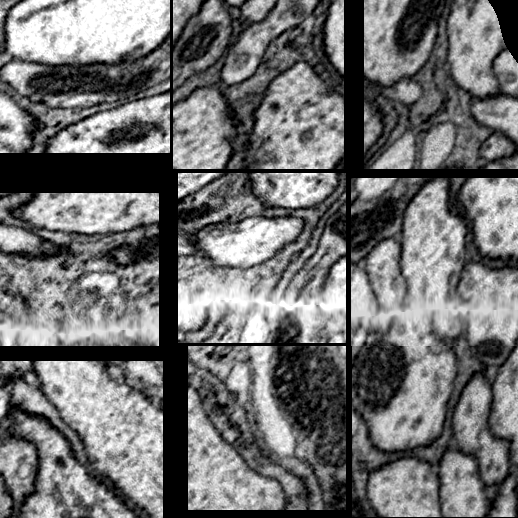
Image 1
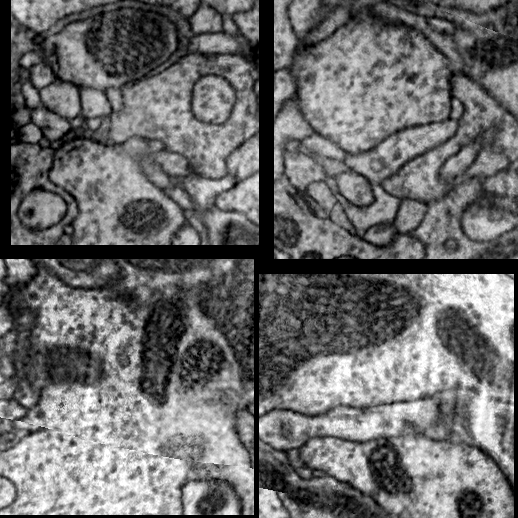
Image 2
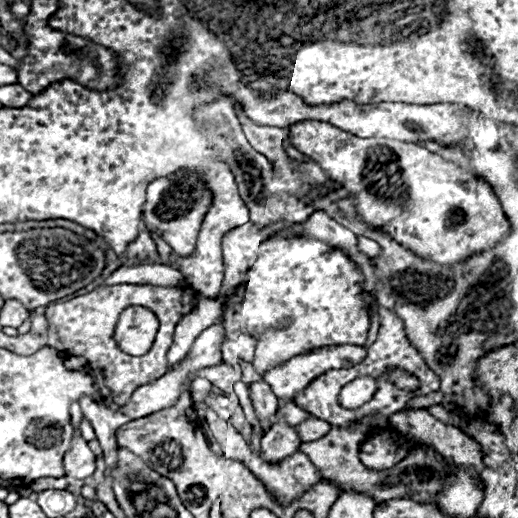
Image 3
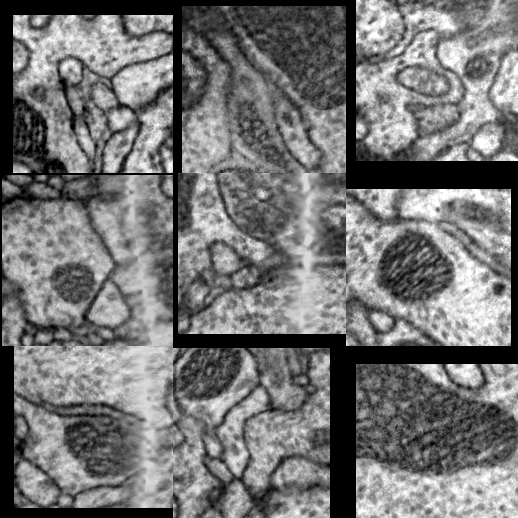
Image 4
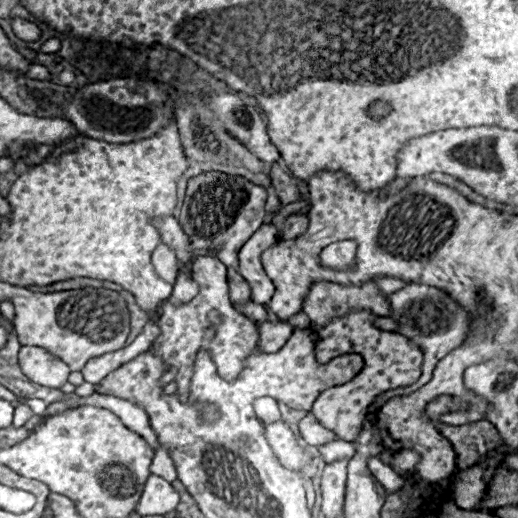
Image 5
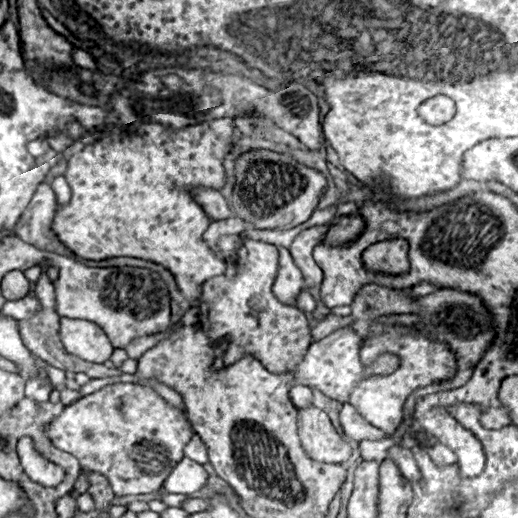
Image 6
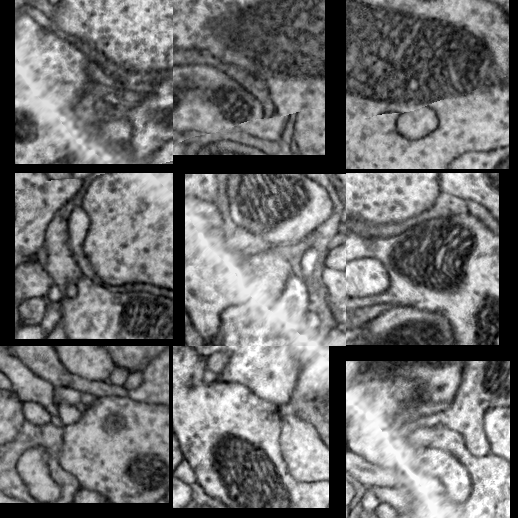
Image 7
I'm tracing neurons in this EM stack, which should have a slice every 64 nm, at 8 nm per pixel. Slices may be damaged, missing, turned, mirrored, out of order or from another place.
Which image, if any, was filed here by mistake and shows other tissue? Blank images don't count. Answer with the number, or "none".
1

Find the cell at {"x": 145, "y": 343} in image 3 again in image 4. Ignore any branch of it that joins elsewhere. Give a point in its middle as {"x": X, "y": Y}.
{"x": 28, "y": 121}

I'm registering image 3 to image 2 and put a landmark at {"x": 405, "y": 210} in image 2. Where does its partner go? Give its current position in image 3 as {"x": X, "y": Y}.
{"x": 304, "y": 422}

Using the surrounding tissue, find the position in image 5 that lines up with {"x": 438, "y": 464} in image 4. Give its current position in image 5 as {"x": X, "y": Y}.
{"x": 388, "y": 73}

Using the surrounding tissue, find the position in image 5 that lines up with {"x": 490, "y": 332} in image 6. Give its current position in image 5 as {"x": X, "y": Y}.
{"x": 447, "y": 327}

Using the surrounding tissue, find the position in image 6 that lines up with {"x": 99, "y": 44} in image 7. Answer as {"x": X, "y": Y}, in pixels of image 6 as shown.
{"x": 95, "y": 36}

